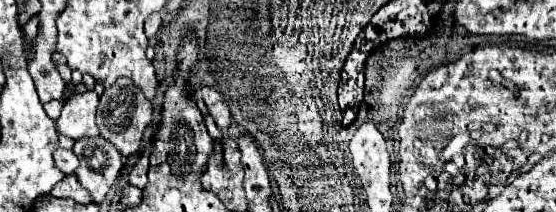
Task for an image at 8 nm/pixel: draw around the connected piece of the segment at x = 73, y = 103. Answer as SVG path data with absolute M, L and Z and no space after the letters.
M84 92L84 94L72 96L68 102L64 102L62 114L56 120L58 134L74 140L84 136L96 136L98 134L98 126L94 120L96 106L98 106L96 92Z

